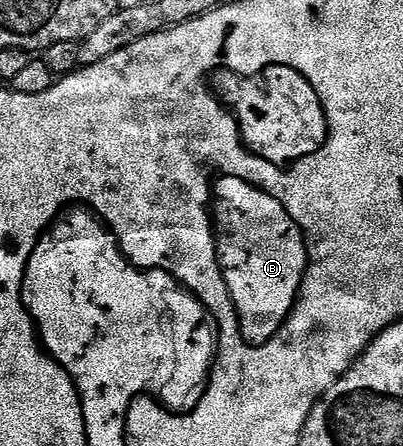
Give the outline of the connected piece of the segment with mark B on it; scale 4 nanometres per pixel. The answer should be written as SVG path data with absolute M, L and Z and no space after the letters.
M222 182L216 201L222 229L222 270L233 291L238 330L244 340L263 343L279 330L298 297L307 266L305 238L296 222L284 215L276 202L242 182Z

